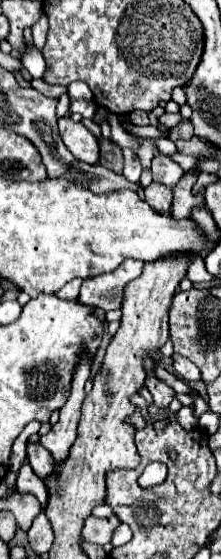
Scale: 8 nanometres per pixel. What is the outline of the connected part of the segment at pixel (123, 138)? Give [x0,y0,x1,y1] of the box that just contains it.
[108,114,139,153]

